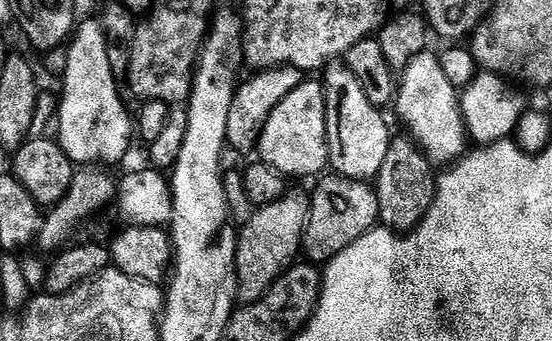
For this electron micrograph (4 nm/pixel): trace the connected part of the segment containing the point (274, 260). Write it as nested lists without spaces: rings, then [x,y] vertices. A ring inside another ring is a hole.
[[[287,191],[276,203],[255,208],[252,219],[241,226],[237,234],[238,250],[234,269],[238,273],[237,300],[242,303],[258,301],[303,252],[302,238],[310,221],[310,197],[307,194]]]

